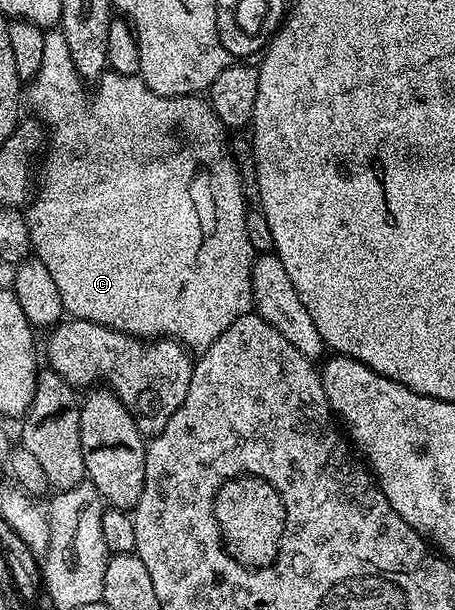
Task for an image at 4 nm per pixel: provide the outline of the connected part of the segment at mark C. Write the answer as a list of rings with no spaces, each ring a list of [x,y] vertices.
[[[60,30],[46,31],[45,41],[43,42],[43,66],[39,66],[39,74],[27,88],[27,100],[33,103],[33,108],[37,111],[35,113],[36,119],[47,129],[47,151],[44,153],[44,156],[46,155],[45,165],[42,168],[40,165],[39,183],[36,185],[35,195],[28,201],[27,207],[23,212],[27,222],[27,230],[29,231],[29,245],[32,255],[39,262],[43,262],[43,266],[47,266],[47,274],[51,274],[51,278],[55,278],[55,286],[59,290],[59,298],[63,298],[63,306],[70,317],[79,320],[90,320],[96,324],[114,328],[119,332],[125,332],[128,336],[136,336],[138,340],[168,338],[176,340],[177,343],[185,345],[190,350],[209,348],[211,342],[215,342],[215,338],[219,338],[219,334],[223,334],[223,330],[227,330],[227,326],[231,326],[231,322],[235,322],[235,318],[246,316],[253,308],[253,262],[255,251],[253,252],[253,244],[249,241],[249,224],[245,221],[245,192],[241,189],[241,176],[237,173],[237,164],[233,161],[233,152],[229,149],[228,142],[225,141],[227,129],[215,114],[215,110],[208,99],[202,98],[200,95],[160,96],[155,94],[155,90],[151,90],[145,85],[144,79],[140,75],[128,76],[127,74],[119,74],[109,70],[96,81],[95,87],[97,89],[94,90],[93,96],[88,96],[85,93],[85,88],[87,88],[86,81],[82,80],[81,75],[75,70],[75,62],[71,60],[71,50],[67,50],[67,38],[65,35]]]

